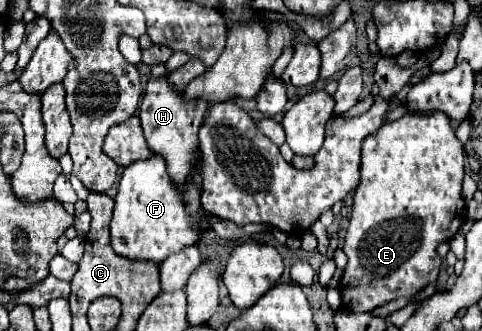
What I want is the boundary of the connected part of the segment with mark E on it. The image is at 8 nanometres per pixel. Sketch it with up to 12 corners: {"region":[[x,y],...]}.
{"region":[[442,111],[362,143],[340,281],[350,311],[438,279],[466,219]]}

